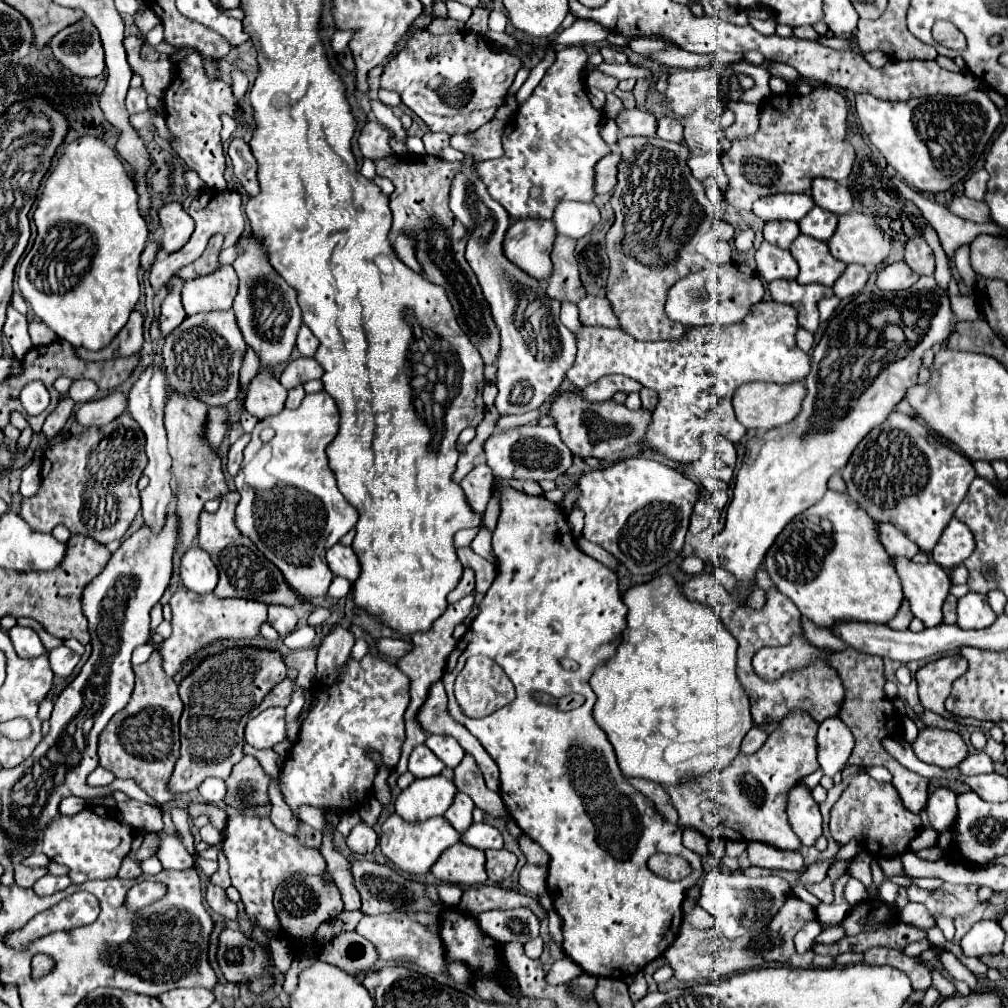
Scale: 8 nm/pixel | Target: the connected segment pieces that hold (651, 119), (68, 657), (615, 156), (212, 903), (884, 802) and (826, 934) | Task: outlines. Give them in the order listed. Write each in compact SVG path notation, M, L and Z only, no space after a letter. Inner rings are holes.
M625 109L617 117L617 125L621 127L623 135L643 135L643 137L655 137L657 131L657 119L655 115L641 111L641 109Z
M65 645L55 647L49 651L49 661L51 661L51 669L55 675L59 677L69 677L75 669L75 665L79 663L79 655L73 653L71 649L67 649Z
M609 153L595 167L595 192L597 195L611 193L617 183L617 166L622 158L619 153Z
M209 883L207 891L205 891L205 901L215 913L223 915L225 919L235 919L237 917L237 905L227 899L227 895L225 895L225 891L221 887Z
M867 773L855 775L847 789L841 793L839 801L831 809L831 837L845 845L849 843L859 831L865 831L865 849L873 857L897 857L903 855L909 847L909 841L919 833L921 819L919 815L907 811L901 805L899 793L891 783L879 783Z
M829 927L825 931L821 931L815 939L815 943L825 943L825 945L831 945L831 943L839 943L847 933L843 933L843 927Z

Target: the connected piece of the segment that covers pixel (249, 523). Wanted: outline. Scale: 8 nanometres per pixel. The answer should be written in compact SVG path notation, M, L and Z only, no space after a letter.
M327 391L305 395L299 409L283 409L257 423L253 439L245 449L245 459L251 459L251 453L259 453L263 447L259 433L265 427L275 429L275 437L269 441L273 457L265 467L275 479L275 485L271 489L255 489L237 475L235 485L241 493L241 501L235 511L235 525L255 543L263 557L283 573L283 579L303 605L315 607L315 603L327 597L327 589L333 581L325 551L339 543L339 539L355 527L359 517L357 509L337 489L335 475L327 465L325 449L337 437L339 409Z

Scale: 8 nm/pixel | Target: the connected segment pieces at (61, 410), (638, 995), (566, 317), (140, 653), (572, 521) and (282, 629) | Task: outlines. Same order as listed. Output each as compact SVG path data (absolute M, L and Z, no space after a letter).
M63 397L59 401L57 409L47 417L47 421L43 425L43 433L45 433L47 439L53 439L53 437L57 437L63 431L67 419L71 417L71 411L73 411L73 401L69 397Z
M637 973L635 977L637 977L637 979L635 979L635 985L629 987L629 995L631 995L631 1001L633 1001L633 1003L639 1001L639 999L643 999L643 997L647 995L647 981L645 981L643 973Z
M565 301L565 303L561 305L561 321L563 321L563 325L565 325L569 331L573 331L573 333L575 333L575 329L579 329L581 321L579 321L579 317L577 317L577 305L575 305L575 303Z
M147 643L147 645L143 645L143 647L137 647L135 651L133 651L133 665L141 665L141 663L145 663L147 659L149 659L149 655L153 653L153 645L151 643Z
M573 509L571 513L573 513L573 515L569 515L569 517L567 517L567 523L569 523L569 527L571 527L573 537L575 537L575 539L579 539L579 535L583 533L583 515L579 513L579 509Z
M269 605L267 621L273 629L277 629L279 635L287 635L297 625L297 613L287 605Z

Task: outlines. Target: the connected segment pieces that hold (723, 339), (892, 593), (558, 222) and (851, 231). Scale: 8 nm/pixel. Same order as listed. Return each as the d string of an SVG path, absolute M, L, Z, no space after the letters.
M773 299L759 301L759 305L751 307L751 313L739 323L727 325L727 327L689 327L687 333L675 341L637 341L631 335L619 331L619 329L603 329L603 327L591 327L581 325L577 331L577 359L567 369L567 379L577 387L585 389L587 385L599 381L605 375L623 375L637 383L641 383L647 389L657 391L659 405L653 411L653 423L647 431L647 443L665 455L667 459L673 459L677 463L689 463L703 455L705 447L701 443L703 433L719 433L727 437L733 443L739 443L747 429L735 419L732 399L735 389L743 383L751 381L771 381L771 383L795 383L803 381L811 369L811 359L805 351L801 351L795 343L795 333L799 329L797 321L797 309L791 305L777 303Z
M827 491L823 501L799 513L783 529L765 557L765 567L777 589L797 605L801 615L821 627L841 621L887 623L903 601L901 579L879 541L877 521L839 491Z
M561 201L555 209L555 215L553 215L557 233L567 235L571 239L585 237L599 221L601 221L599 209L593 203Z
M845 213L839 217L839 229L827 241L831 255L843 263L879 265L889 255L889 237L874 217L863 213Z

